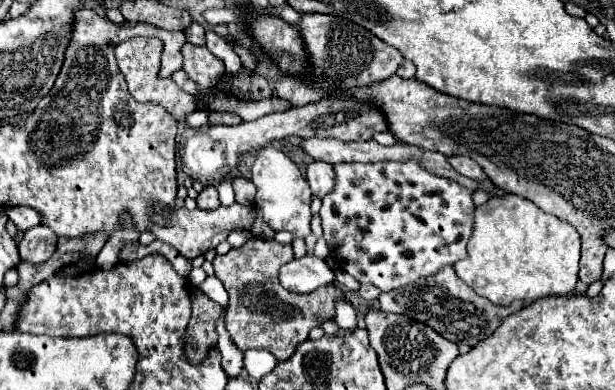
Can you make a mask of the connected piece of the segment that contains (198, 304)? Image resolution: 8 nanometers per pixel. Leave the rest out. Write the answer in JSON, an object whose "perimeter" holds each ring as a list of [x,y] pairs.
{"perimeter":[[[193,290],[191,302],[193,302],[193,314],[191,322],[187,324],[183,350],[191,364],[199,364],[207,356],[209,346],[217,342],[215,320],[219,318],[223,308],[211,298],[207,298],[201,290]]]}

